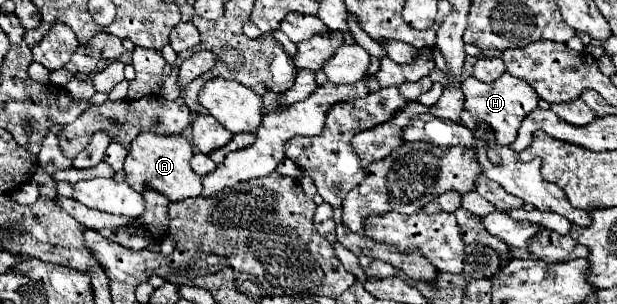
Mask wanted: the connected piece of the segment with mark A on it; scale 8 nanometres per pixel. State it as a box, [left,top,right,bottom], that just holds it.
[123,133,201,203]

